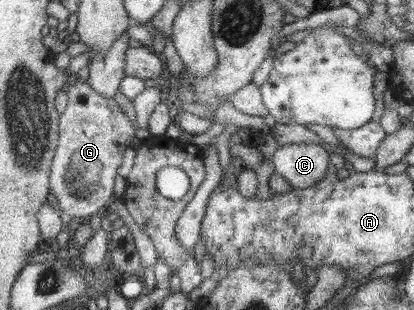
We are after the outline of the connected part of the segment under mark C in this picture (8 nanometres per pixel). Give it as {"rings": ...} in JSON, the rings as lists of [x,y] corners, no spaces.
{"rings":[[[285,144],[274,152],[275,172],[290,183],[290,187],[308,189],[316,186],[328,175],[329,154],[320,144]]]}

